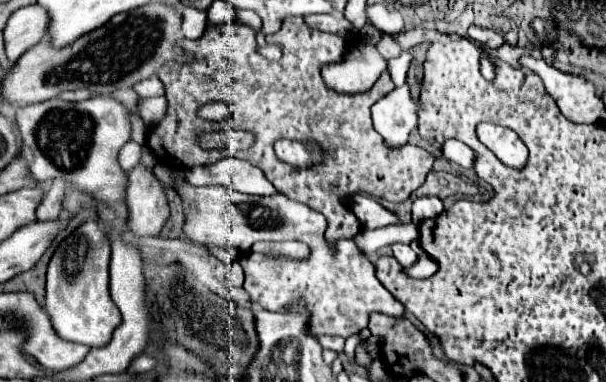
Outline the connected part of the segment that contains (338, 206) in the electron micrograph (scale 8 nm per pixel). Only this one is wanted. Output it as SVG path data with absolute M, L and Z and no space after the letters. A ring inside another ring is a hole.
M288 16L280 30L268 36L268 40L284 46L280 62L266 62L260 54L256 54L254 28L242 22L226 22L222 26L210 24L202 38L180 40L182 48L194 54L196 62L184 66L166 64L158 70L156 76L166 88L168 110L164 120L152 128L148 146L158 162L166 164L168 158L168 164L174 164L176 160L188 168L206 166L220 160L220 150L202 150L198 134L216 130L246 130L254 134L256 142L250 150L236 156L242 156L258 166L280 194L322 212L328 220L328 244L354 238L360 232L360 222L354 214L346 214L346 206L340 200L364 192L380 200L404 202L410 192L424 184L426 174L432 170L434 156L412 144L406 144L404 148L384 148L384 140L380 140L380 134L374 130L370 106L376 98L386 96L394 88L388 70L384 70L380 80L360 96L340 96L324 84L320 70L330 62L340 62L344 52L348 52L350 40L332 32L312 30L302 16ZM218 100L230 106L230 120L202 120L198 116L198 108ZM278 138L302 142L314 138L320 148L324 148L324 164L298 170L280 162L272 152Z

